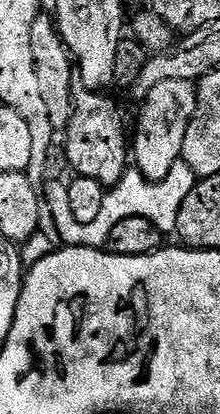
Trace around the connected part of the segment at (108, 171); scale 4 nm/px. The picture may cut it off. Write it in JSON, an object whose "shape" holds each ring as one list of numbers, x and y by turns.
{"shape":[[80,80,73,84,71,120,63,132,65,158,74,175,93,178,100,186,112,188,119,184,131,166,131,134,125,131,125,118,117,111,108,93,89,90]]}

